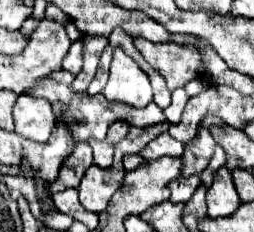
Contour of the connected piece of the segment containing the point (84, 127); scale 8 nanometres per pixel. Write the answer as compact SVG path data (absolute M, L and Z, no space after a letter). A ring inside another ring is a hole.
M43 78L37 82L37 86L29 92L33 96L41 96L47 98L53 106L53 112L57 118L63 118L63 122L71 128L71 134L75 140L89 140L89 138L97 138L103 140L107 134L107 128L117 122L117 120L127 120L129 126L153 126L157 122L167 122L167 118L163 118L163 110L151 102L145 108L131 108L127 104L115 104L115 102L107 102L105 96L97 94L97 96L87 96L87 94L73 94L69 88L65 88L65 84L53 82L49 78Z

